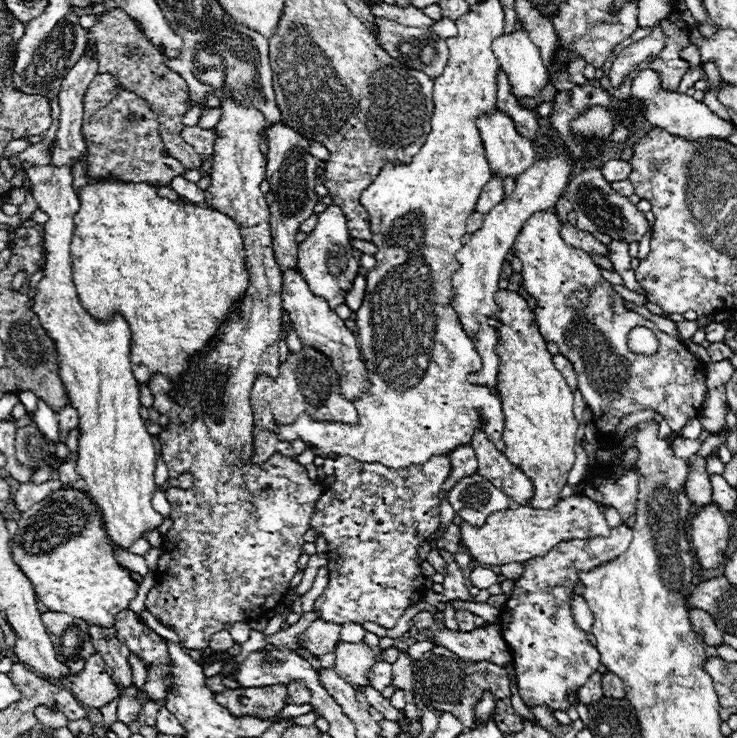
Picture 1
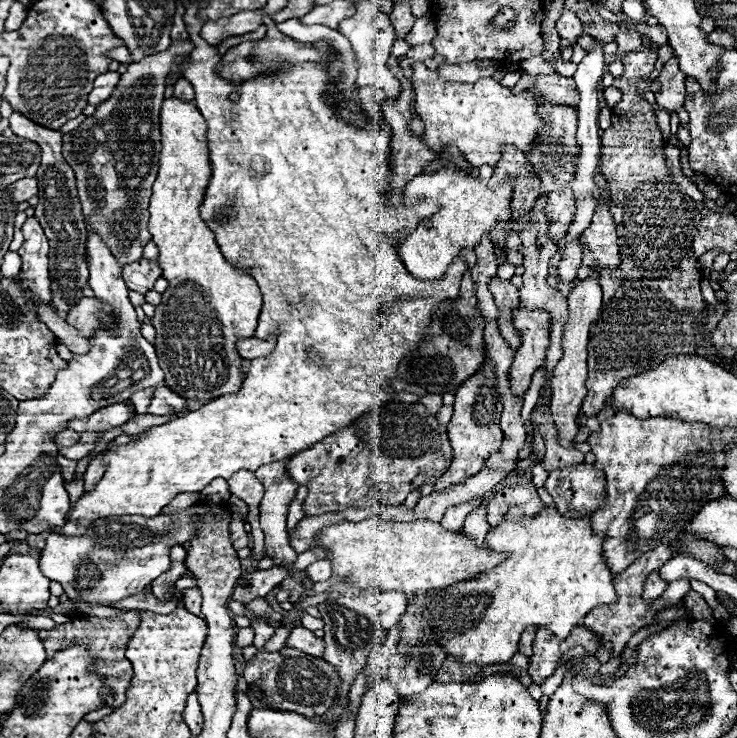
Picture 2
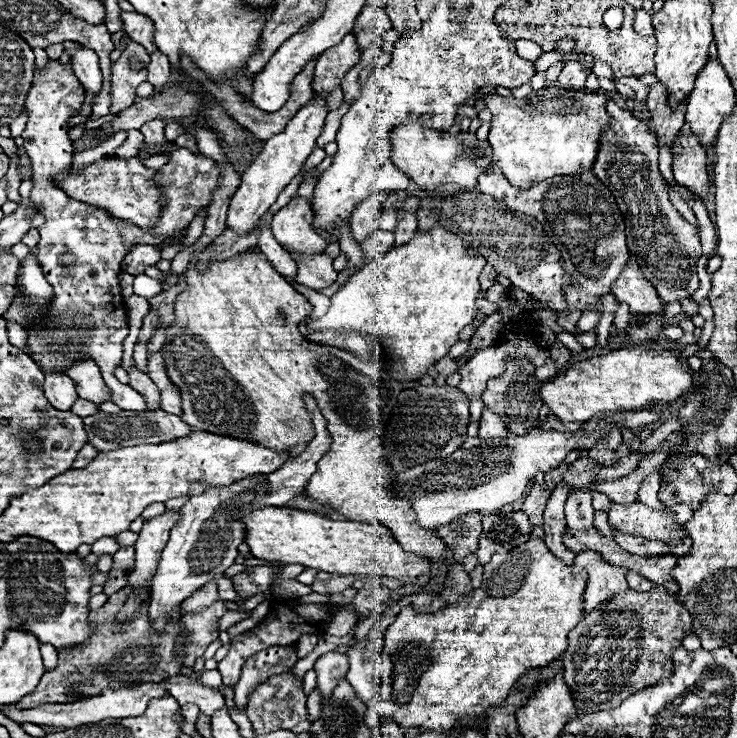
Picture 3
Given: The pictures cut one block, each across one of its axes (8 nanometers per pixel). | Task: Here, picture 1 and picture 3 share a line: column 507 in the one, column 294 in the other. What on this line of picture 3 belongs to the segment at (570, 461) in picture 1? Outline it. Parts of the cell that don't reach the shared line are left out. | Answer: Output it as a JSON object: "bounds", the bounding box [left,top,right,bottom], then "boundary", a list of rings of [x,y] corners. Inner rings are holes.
{"bounds":[162,246,454,564],"boundary":[[[208,246],[192,252],[192,260],[188,262],[184,274],[188,290],[178,294],[174,302],[176,320],[172,326],[164,328],[166,340],[162,344],[162,358],[168,378],[178,386],[182,396],[180,418],[190,428],[206,428],[208,432],[222,432],[226,436],[246,436],[246,440],[266,444],[268,448],[288,450],[290,456],[298,456],[298,452],[306,448],[306,440],[312,436],[312,420],[304,408],[302,394],[312,394],[320,412],[328,420],[332,444],[318,462],[314,482],[308,484],[306,492],[310,492],[314,500],[330,504],[334,512],[346,516],[348,520],[384,524],[410,552],[428,556],[432,562],[452,564],[454,560],[450,558],[450,550],[444,540],[436,532],[424,532],[424,528],[418,526],[410,504],[396,500],[390,490],[390,468],[380,452],[382,428],[378,420],[382,418],[382,424],[386,422],[402,386],[394,380],[382,380],[380,368],[372,366],[372,362],[356,358],[340,348],[318,346],[305,340],[297,326],[312,312],[312,304],[274,270],[262,252],[240,252],[232,258],[210,260],[202,270],[198,270],[200,256],[206,248]],[[320,363],[328,370],[320,370]]]}

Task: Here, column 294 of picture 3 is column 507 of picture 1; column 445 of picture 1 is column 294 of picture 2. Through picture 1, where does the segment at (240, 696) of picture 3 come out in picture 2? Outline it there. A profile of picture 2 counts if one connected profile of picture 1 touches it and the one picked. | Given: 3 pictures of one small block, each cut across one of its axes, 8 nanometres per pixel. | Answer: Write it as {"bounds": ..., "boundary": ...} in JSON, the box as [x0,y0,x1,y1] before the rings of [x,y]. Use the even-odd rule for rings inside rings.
{"bounds":[288,626,324,656],"boundary":[[[298,626],[292,630],[290,638],[288,638],[288,648],[296,648],[296,650],[302,650],[306,654],[312,654],[312,656],[322,656],[324,654],[324,640],[322,638],[316,638],[310,630]]]}

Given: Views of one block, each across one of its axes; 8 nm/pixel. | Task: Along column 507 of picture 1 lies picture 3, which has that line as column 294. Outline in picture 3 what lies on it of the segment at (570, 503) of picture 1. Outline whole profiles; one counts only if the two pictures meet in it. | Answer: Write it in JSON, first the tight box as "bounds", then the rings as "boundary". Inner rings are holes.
{"bounds":[244,506,430,582],"boundary":[[[266,506],[262,510],[254,510],[250,516],[246,516],[244,524],[246,524],[244,542],[250,546],[252,556],[260,560],[302,564],[306,568],[322,570],[328,574],[340,574],[340,576],[350,574],[350,560],[356,562],[382,560],[382,574],[378,576],[398,578],[400,582],[408,582],[430,572],[430,560],[426,556],[402,550],[398,540],[382,524],[332,520],[326,516],[318,516],[314,512],[302,512],[278,506]]]}

